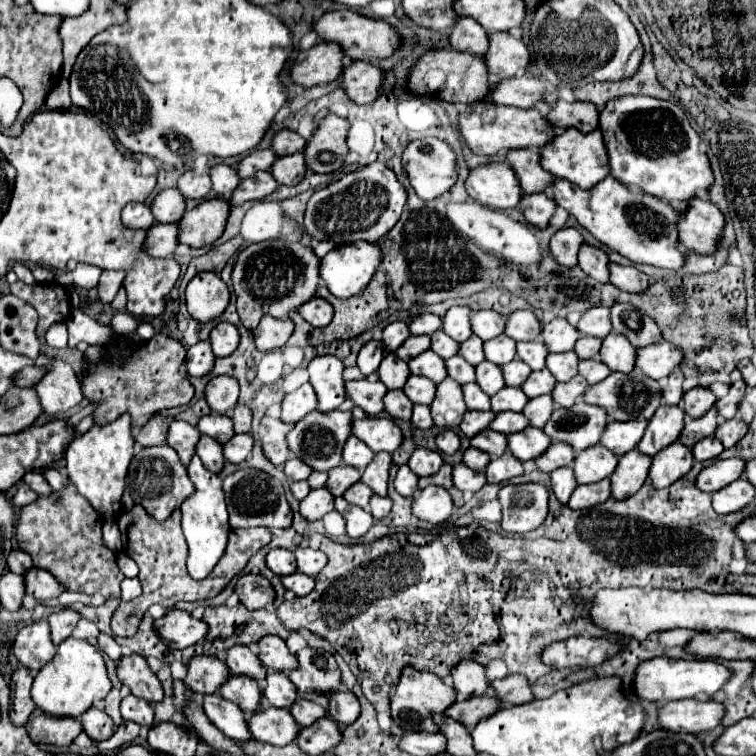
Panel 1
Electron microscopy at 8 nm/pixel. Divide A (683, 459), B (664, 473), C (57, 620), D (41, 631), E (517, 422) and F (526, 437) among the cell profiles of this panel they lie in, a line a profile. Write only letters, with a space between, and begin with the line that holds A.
A B
C
D
E
F

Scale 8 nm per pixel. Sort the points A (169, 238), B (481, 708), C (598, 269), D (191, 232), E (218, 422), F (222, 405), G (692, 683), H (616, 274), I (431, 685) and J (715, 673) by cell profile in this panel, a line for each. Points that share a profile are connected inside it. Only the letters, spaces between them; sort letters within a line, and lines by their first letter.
A
B
C
D
E
F
G J
H
I

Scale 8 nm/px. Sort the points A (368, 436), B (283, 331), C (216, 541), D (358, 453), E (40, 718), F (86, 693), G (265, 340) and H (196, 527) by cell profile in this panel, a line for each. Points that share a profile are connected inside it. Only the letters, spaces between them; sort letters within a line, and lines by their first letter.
A
B G
C H
D
E
F

